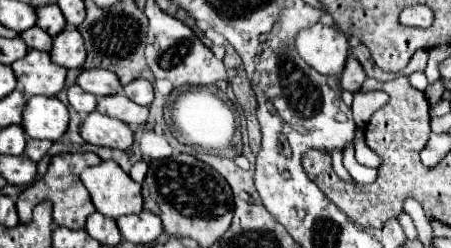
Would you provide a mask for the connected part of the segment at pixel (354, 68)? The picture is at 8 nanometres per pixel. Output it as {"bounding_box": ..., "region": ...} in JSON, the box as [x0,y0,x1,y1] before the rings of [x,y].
{"bounding_box":[341,57,365,93],"region":[[[347,57],[347,63],[345,63],[345,69],[341,73],[341,87],[355,93],[361,89],[363,81],[365,81],[365,71],[361,69],[361,65],[357,63],[357,59],[353,57]]]}

